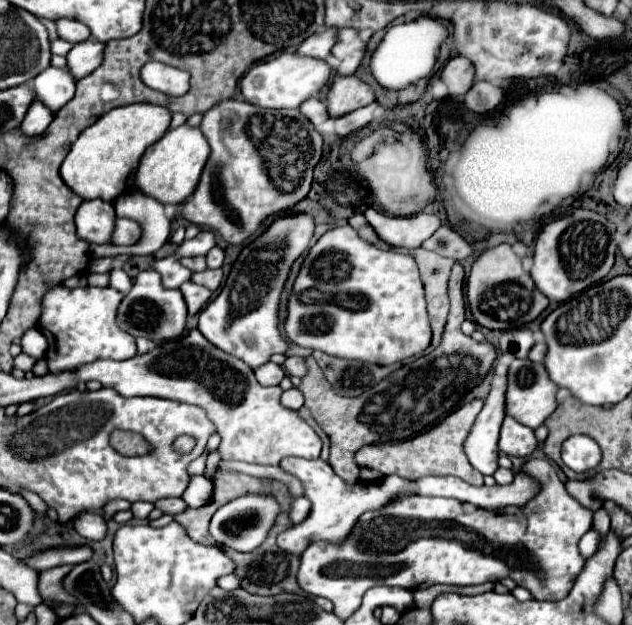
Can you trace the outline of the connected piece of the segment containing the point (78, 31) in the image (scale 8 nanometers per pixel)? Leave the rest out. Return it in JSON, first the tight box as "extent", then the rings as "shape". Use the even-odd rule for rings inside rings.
{"extent":[56,18,90,44],"shape":[[[60,18],[56,22],[58,26],[58,36],[70,44],[78,44],[78,42],[86,42],[86,38],[90,38],[90,30],[88,26],[84,26],[78,20],[68,20],[68,18]]]}

